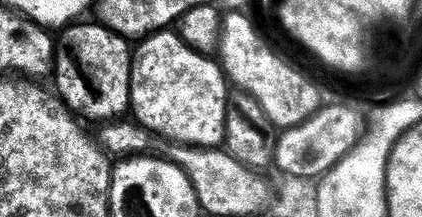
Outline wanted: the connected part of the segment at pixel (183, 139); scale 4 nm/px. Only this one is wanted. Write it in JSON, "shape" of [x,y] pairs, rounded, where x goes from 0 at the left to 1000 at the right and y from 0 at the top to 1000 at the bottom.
{"shape":[[[415,143],[363,152],[322,212],[310,346],[310,521],[325,567],[393,645],[464,668],[472,687],[512,687],[533,659],[533,553],[547,479],[545,378],[526,304],[502,258],[455,226]]]}

